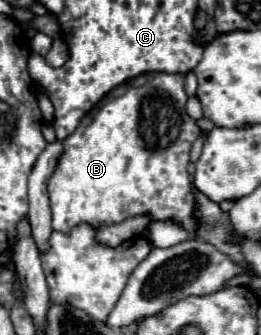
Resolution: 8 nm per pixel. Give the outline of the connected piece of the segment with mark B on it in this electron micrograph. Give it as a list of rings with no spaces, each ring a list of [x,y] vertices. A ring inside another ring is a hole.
[[[150,74],[142,86],[128,88],[128,90],[124,90],[122,96],[116,96],[116,98],[106,100],[104,104],[96,106],[80,122],[76,132],[70,134],[64,140],[64,152],[62,152],[62,156],[58,160],[58,166],[56,166],[54,174],[52,174],[52,178],[48,180],[48,194],[50,194],[50,208],[52,208],[52,228],[58,230],[58,232],[68,234],[78,224],[90,224],[92,228],[104,228],[104,226],[120,224],[120,222],[124,222],[126,218],[132,218],[132,216],[148,214],[152,220],[172,220],[172,222],[180,224],[184,230],[196,232],[196,228],[198,228],[198,220],[194,216],[196,198],[194,198],[194,192],[192,192],[192,176],[188,174],[188,162],[190,162],[192,142],[200,136],[200,128],[198,128],[196,120],[192,120],[186,114],[186,102],[188,102],[188,96],[184,92],[184,74]]]

